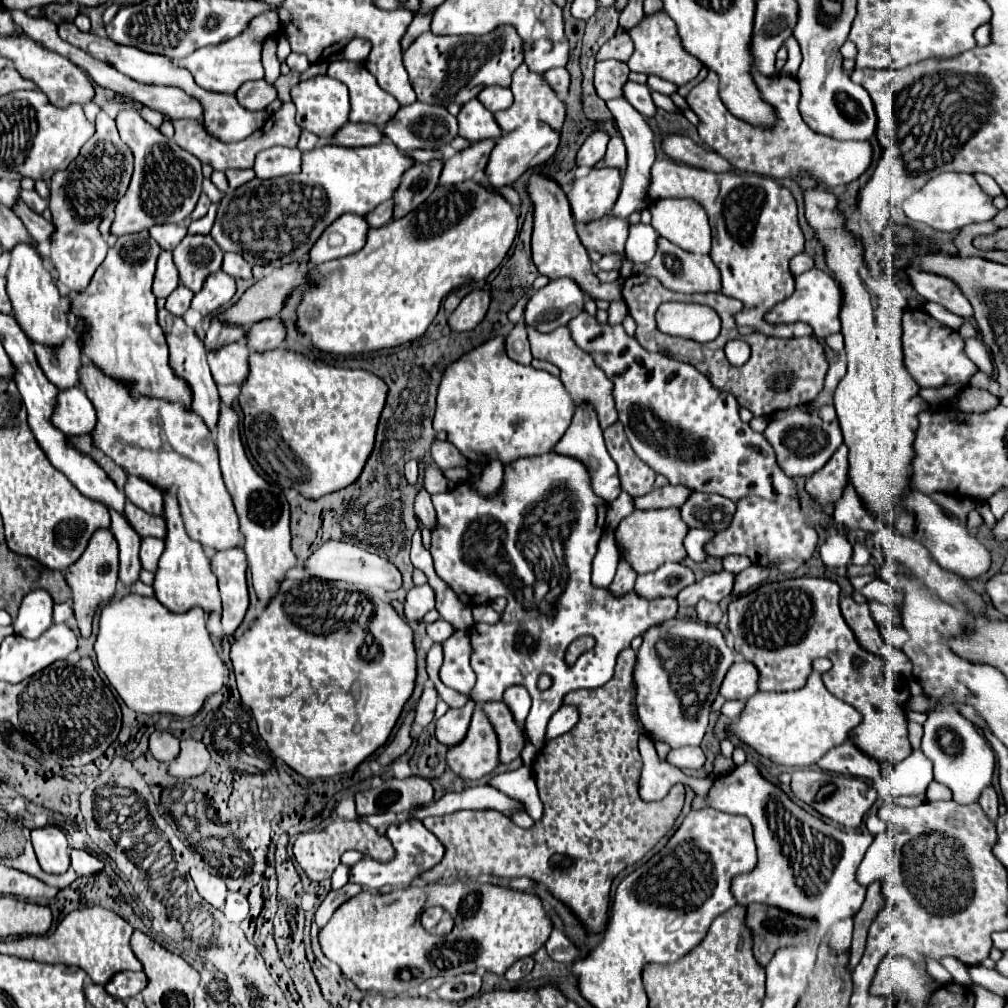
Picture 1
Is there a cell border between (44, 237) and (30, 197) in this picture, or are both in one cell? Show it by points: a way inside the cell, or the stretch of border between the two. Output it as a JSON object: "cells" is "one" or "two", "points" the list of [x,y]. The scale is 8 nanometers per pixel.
{"cells":"two","points":[[21,200],[25,202],[25,205],[27,205],[27,207],[29,207],[31,211],[34,211],[35,213],[42,215]]}

